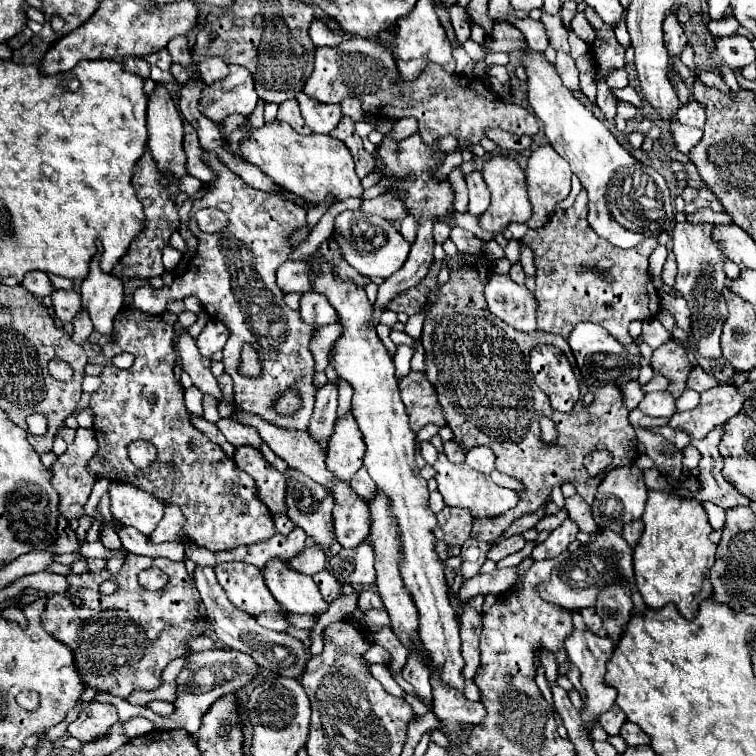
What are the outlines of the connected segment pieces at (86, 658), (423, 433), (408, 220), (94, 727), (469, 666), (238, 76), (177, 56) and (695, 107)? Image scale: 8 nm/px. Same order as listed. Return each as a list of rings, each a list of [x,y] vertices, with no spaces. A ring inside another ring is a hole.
[[[128,554],[123,569],[117,575],[111,575],[107,569],[103,569],[101,573],[67,575],[67,581],[71,585],[71,595],[75,601],[63,595],[47,595],[47,613],[43,613],[43,627],[53,637],[59,637],[59,641],[63,641],[65,645],[71,645],[75,661],[79,665],[79,673],[83,673],[83,681],[87,681],[87,687],[109,691],[121,699],[127,699],[133,691],[153,691],[161,685],[161,671],[165,669],[165,665],[171,659],[189,653],[185,649],[187,639],[205,633],[207,615],[203,613],[203,601],[199,597],[195,581],[185,571],[185,563]],[[147,567],[159,567],[169,575],[169,583],[163,587],[163,591],[147,591],[137,583],[137,573]],[[107,579],[117,583],[117,591],[111,595],[103,595],[99,591],[101,583]]]
[[[435,424],[426,425],[423,429],[421,429],[418,433],[416,433],[415,438],[415,448],[420,449],[420,444],[423,440],[429,440],[432,436],[437,434],[439,431],[439,427]]]
[[[407,215],[403,221],[401,221],[401,225],[399,225],[399,231],[401,231],[401,235],[407,239],[407,241],[415,241],[415,235],[417,235],[417,221],[415,221],[415,217],[413,215]]]
[[[89,703],[79,717],[69,723],[67,733],[81,743],[87,743],[99,735],[105,735],[109,727],[117,721],[117,709],[109,703]]]
[[[463,603],[461,615],[461,653],[465,659],[463,677],[471,679],[479,669],[479,635],[481,635],[481,613],[469,603]]]
[[[229,65],[229,75],[201,91],[199,109],[213,121],[223,121],[231,113],[251,115],[259,97],[255,93],[253,77],[241,65]]]
[[[177,35],[167,43],[167,51],[171,53],[173,61],[189,67],[191,65],[191,51],[187,47],[187,37],[185,35]]]
[[[691,101],[687,105],[683,105],[677,113],[677,121],[683,123],[683,125],[689,125],[689,127],[703,127],[705,123],[705,109],[697,103],[697,101]]]

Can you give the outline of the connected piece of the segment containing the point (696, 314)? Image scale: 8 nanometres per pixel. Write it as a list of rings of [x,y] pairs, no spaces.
[[[675,223],[673,227],[673,253],[677,257],[677,281],[675,289],[685,297],[691,309],[691,335],[697,339],[697,349],[707,359],[721,357],[719,337],[721,327],[727,319],[723,289],[727,287],[727,277],[723,271],[723,261],[727,259],[719,245],[713,241],[713,223]]]

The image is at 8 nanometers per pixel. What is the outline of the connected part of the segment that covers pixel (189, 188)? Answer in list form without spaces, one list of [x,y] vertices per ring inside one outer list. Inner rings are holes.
[[[187,175],[187,177],[185,177],[185,181],[181,183],[181,187],[179,187],[179,189],[181,189],[187,197],[193,197],[193,195],[195,195],[201,187],[203,187],[203,183],[199,183],[197,178]]]

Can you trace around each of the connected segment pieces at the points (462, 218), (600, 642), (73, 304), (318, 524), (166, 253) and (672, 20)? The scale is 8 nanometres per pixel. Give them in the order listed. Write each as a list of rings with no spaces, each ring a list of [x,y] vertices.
[[[453,211],[453,215],[449,217],[449,227],[463,227],[463,229],[475,233],[479,239],[485,239],[485,241],[493,239],[493,235],[485,233],[485,231],[479,227],[477,217],[471,217],[469,213],[457,213],[457,211]]]
[[[573,631],[571,637],[567,637],[565,649],[567,649],[569,661],[573,665],[577,665],[579,671],[581,671],[581,685],[585,689],[585,701],[583,701],[583,707],[579,709],[579,715],[585,723],[585,735],[591,739],[593,725],[599,723],[601,713],[609,711],[615,705],[615,699],[617,699],[617,691],[611,685],[605,683],[605,665],[613,655],[613,641],[609,637],[599,637],[591,631]]]
[[[57,289],[53,295],[53,309],[57,313],[57,317],[65,323],[65,321],[73,321],[75,315],[81,311],[81,297],[77,291],[63,291]]]
[[[289,469],[287,471],[287,503],[289,503],[289,519],[299,525],[321,549],[329,549],[337,537],[335,537],[335,523],[333,523],[333,509],[335,509],[335,497],[329,487],[319,485],[311,479],[307,479],[303,473]]]
[[[170,245],[166,246],[162,252],[162,261],[165,267],[166,272],[174,271],[175,267],[178,265],[182,258],[182,254],[171,247]]]
[[[669,11],[669,15],[665,17],[665,21],[663,21],[663,31],[665,31],[665,37],[667,37],[669,57],[681,55],[683,45],[687,43],[687,37],[685,37],[683,25],[679,25],[679,19],[677,19],[677,13],[675,13],[675,11]]]

